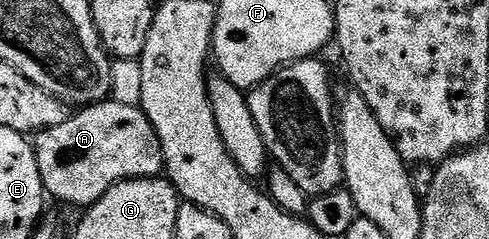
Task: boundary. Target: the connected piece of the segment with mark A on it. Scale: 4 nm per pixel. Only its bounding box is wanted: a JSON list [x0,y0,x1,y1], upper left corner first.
[34,102,164,209]

